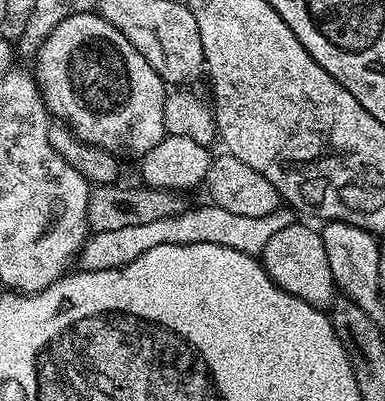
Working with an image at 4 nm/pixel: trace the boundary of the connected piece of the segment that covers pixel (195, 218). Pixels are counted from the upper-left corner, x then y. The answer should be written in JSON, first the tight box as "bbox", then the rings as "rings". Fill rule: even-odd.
{"bbox":[80,202,296,271],"rings":[[[207,202],[205,206],[192,205],[176,217],[163,217],[161,221],[151,221],[145,225],[131,225],[125,229],[108,229],[87,234],[86,243],[80,252],[81,270],[103,271],[123,267],[136,261],[140,253],[156,249],[156,245],[224,245],[228,249],[258,257],[268,241],[296,219],[295,212],[290,209],[273,211],[268,213],[268,217],[240,217],[236,213],[228,213],[228,209],[220,209],[215,203]]]}

